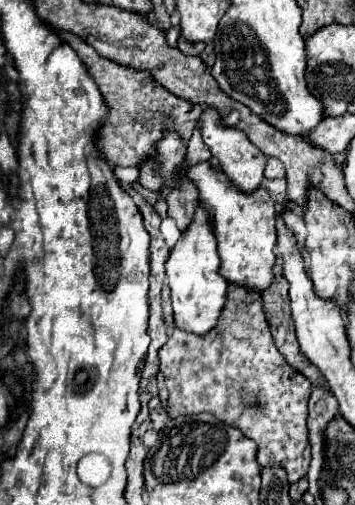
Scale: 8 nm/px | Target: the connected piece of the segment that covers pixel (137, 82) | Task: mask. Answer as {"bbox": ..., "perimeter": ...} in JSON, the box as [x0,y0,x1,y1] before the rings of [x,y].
{"bbox":[59,32,201,168],"perimeter":[[[59,32],[59,36],[71,44],[71,48],[81,56],[85,66],[89,68],[89,74],[97,82],[107,106],[109,106],[109,116],[105,120],[105,126],[101,126],[101,136],[99,136],[99,150],[101,154],[113,162],[115,166],[135,166],[139,168],[143,162],[149,158],[157,156],[157,142],[163,138],[163,132],[169,124],[173,124],[175,132],[187,142],[193,134],[195,122],[201,116],[201,106],[183,100],[163,86],[159,86],[149,72],[143,70],[133,70],[119,66],[111,62],[109,58],[99,56],[87,42],[77,38],[75,34],[69,32]]]}

